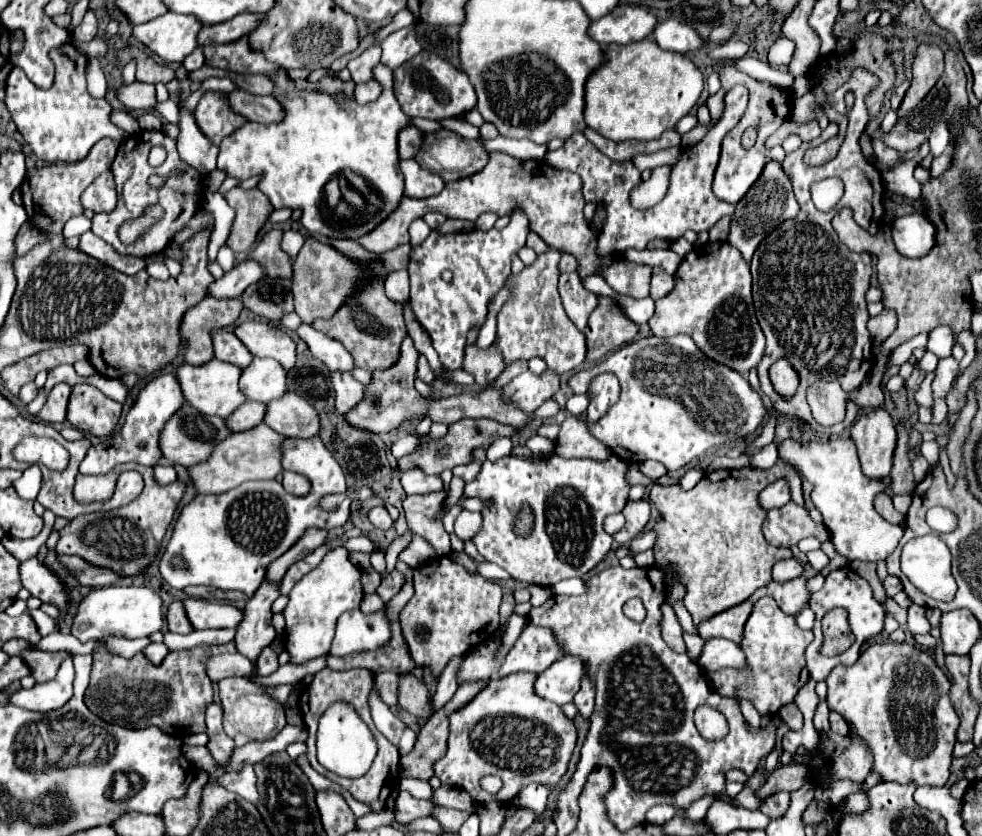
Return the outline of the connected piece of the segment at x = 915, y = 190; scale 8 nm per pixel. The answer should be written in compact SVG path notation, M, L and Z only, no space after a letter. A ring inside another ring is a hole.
M926 141L922 144L918 155L907 160L901 168L897 168L895 172L889 172L889 174L883 174L883 184L887 190L893 190L905 198L909 198L911 202L919 202L923 206L923 196L921 196L921 184L915 180L913 176L913 168L920 163L930 151L929 142Z

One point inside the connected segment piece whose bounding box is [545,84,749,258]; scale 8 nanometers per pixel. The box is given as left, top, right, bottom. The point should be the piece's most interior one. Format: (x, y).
(689, 205)

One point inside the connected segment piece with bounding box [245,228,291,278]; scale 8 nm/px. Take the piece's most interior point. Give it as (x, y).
(275, 262)

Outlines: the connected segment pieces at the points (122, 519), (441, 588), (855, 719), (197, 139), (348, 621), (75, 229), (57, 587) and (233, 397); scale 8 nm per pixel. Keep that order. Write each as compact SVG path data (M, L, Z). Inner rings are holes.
M134 466L134 469L141 472L145 478L145 488L141 492L141 498L133 500L123 508L109 510L107 514L91 512L71 520L67 528L61 530L61 540L55 548L57 554L81 556L85 562L99 568L109 568L117 572L121 578L141 574L141 570L145 570L155 560L165 530L173 520L175 508L183 496L185 486L181 482L159 486L153 480L153 470L149 466Z
M447 556L433 558L431 562L415 568L415 596L407 602L407 606L399 614L401 630L405 636L409 648L409 656L415 660L417 668L431 670L431 676L439 680L441 672L449 664L451 658L467 654L475 638L481 636L483 640L489 640L493 636L491 626L495 626L495 632L501 626L499 618L499 604L501 604L501 588L497 584L491 584L479 574L469 574L465 568ZM417 626L427 626L429 636L427 640L419 642L415 636Z
M871 644L867 650L861 652L855 664L851 666L835 666L827 676L827 704L829 710L839 712L849 722L849 734L823 734L823 754L827 762L833 762L837 756L843 754L845 748L851 744L851 736L857 736L873 754L873 772L881 776L883 782L897 782L897 784L915 784L915 786L933 786L939 788L949 778L951 754L957 742L957 728L959 716L949 700L951 680L947 674L937 666L933 656L925 650L915 648L913 644Z
M179 110L181 126L179 126L179 140L177 150L181 160L201 172L201 176L213 172L217 168L217 146L203 136L193 120L193 112Z
M351 610L339 616L329 654L347 656L361 650L375 650L387 644L389 636L389 620L385 618L383 610L375 614L361 614L359 610Z
M75 216L69 219L64 226L63 236L65 239L71 238L75 235L81 235L91 230L92 221L85 216Z
M31 558L20 564L19 572L22 586L30 594L43 602L55 604L61 610L67 608L67 592L63 590L63 584L47 566L43 566L43 562Z
M209 360L203 366L191 366L191 364L181 364L175 372L177 382L183 390L185 402L193 408L197 408L199 412L207 414L207 416L223 416L227 418L239 404L245 402L245 396L241 394L237 380L239 380L239 372L241 368L235 368L233 364L221 362L221 360Z

